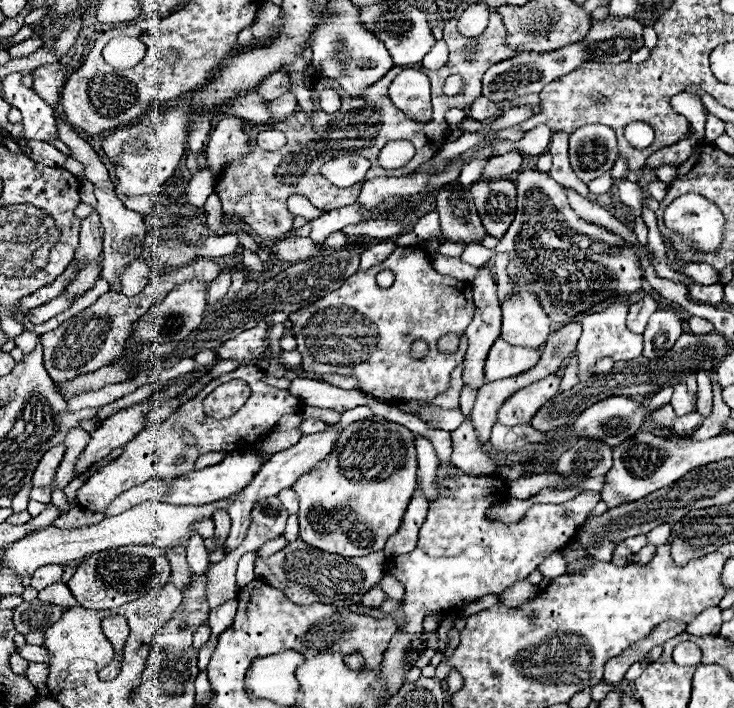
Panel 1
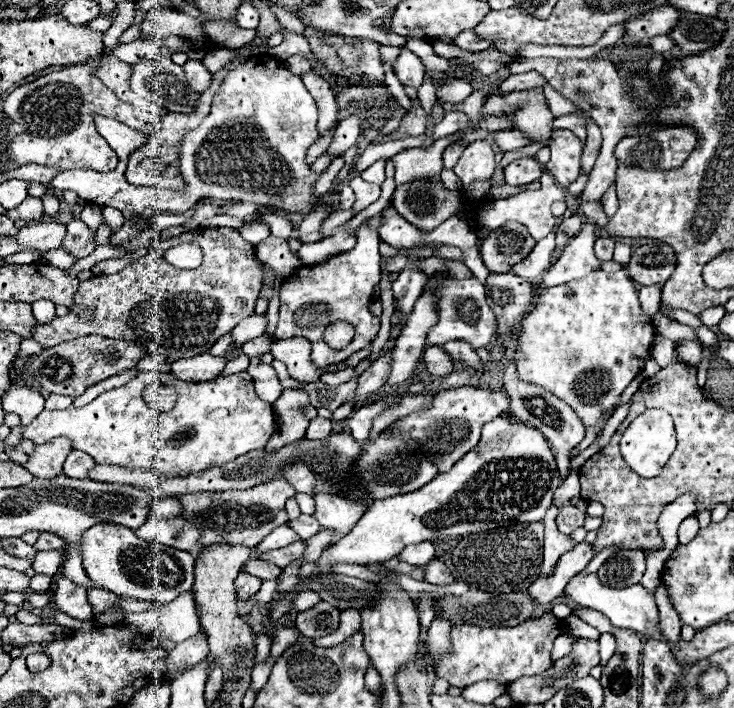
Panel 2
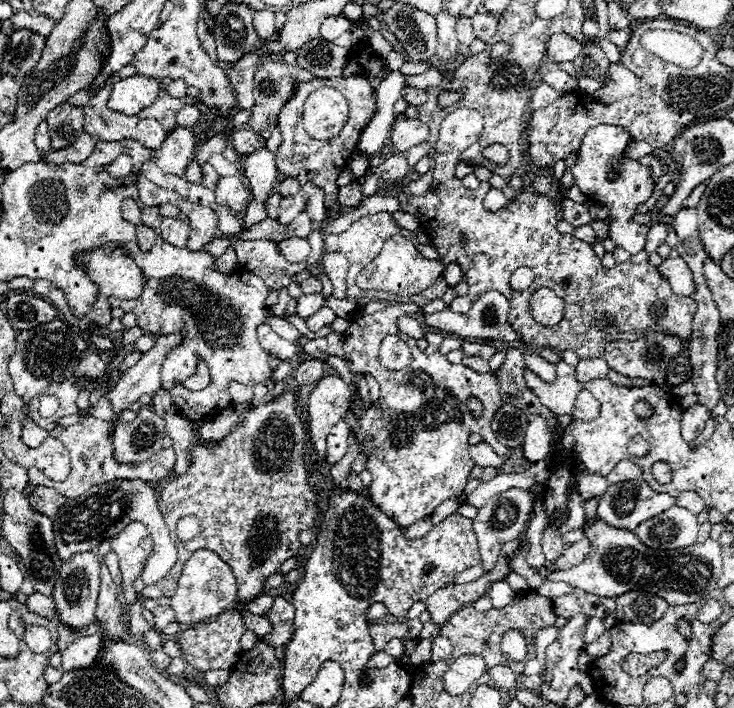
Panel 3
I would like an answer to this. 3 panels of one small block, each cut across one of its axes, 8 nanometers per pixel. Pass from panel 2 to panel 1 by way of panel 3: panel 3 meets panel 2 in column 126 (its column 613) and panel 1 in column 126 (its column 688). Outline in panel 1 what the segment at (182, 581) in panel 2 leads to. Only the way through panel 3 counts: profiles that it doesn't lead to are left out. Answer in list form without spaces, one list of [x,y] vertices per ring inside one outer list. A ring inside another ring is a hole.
[[[120,546],[102,550],[84,558],[68,582],[68,588],[80,606],[90,610],[110,610],[168,584],[170,564],[166,556],[154,546]]]

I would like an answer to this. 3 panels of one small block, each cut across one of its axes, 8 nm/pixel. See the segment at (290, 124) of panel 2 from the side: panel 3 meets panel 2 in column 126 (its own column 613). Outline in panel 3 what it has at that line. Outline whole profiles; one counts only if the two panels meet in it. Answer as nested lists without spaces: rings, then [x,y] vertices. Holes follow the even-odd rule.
[[[618,126],[590,128],[582,140],[582,148],[576,158],[576,164],[572,166],[572,176],[574,176],[576,186],[582,190],[582,194],[588,196],[588,200],[596,200],[610,210],[610,214],[612,214],[610,238],[614,240],[614,244],[618,248],[624,248],[630,254],[638,254],[644,250],[648,226],[636,224],[636,222],[632,222],[632,218],[636,216],[638,206],[644,204],[652,196],[652,188],[654,188],[652,186],[652,172],[646,166],[640,166],[638,162],[626,160],[624,164],[620,164],[620,170],[618,170],[620,174],[614,182],[610,182],[606,178],[606,172],[612,168],[612,164],[616,164],[616,160],[620,158],[620,152],[628,144],[630,144],[630,136],[624,128],[618,128]]]

